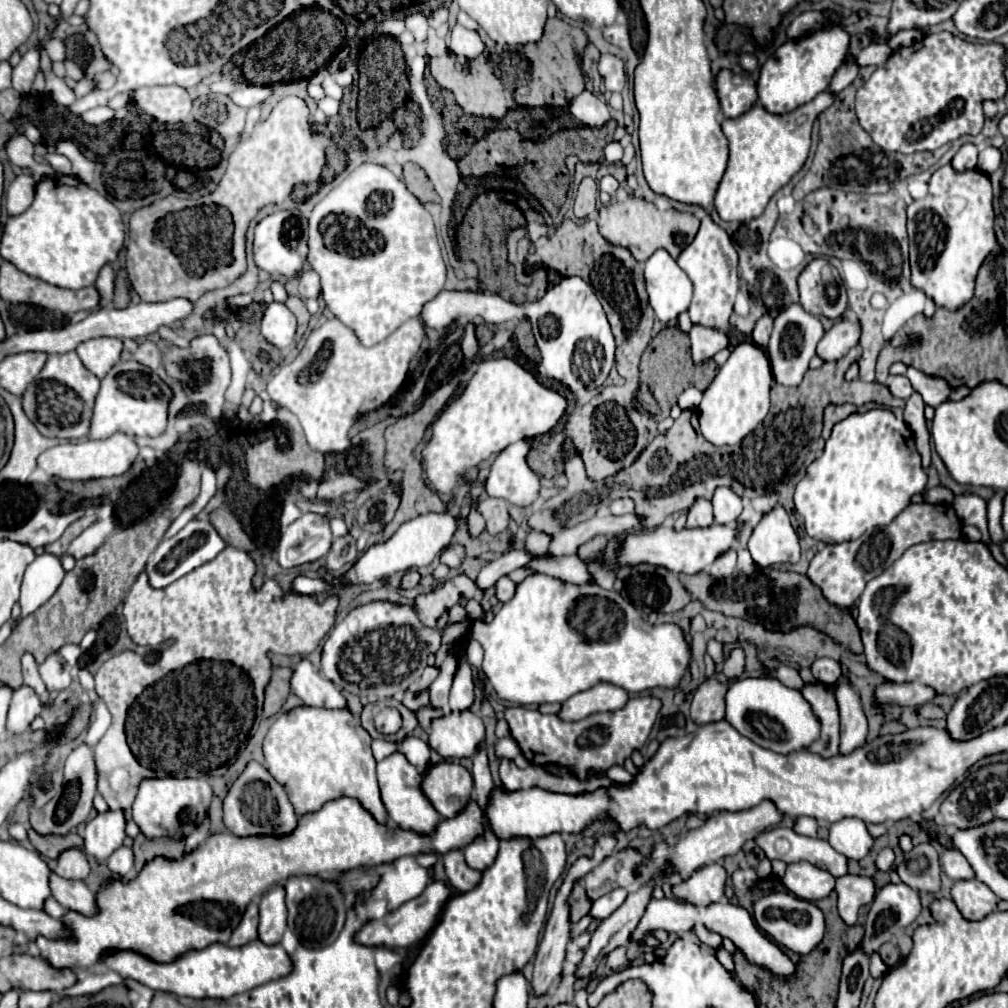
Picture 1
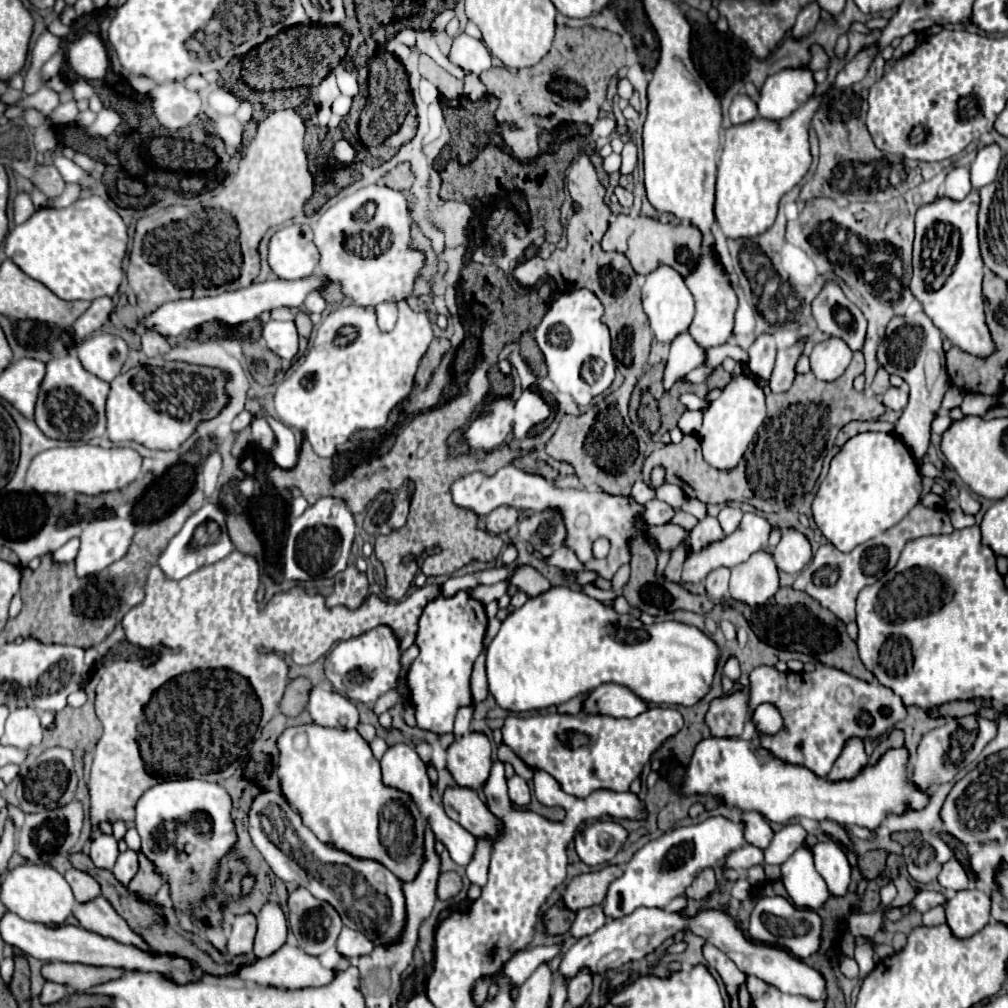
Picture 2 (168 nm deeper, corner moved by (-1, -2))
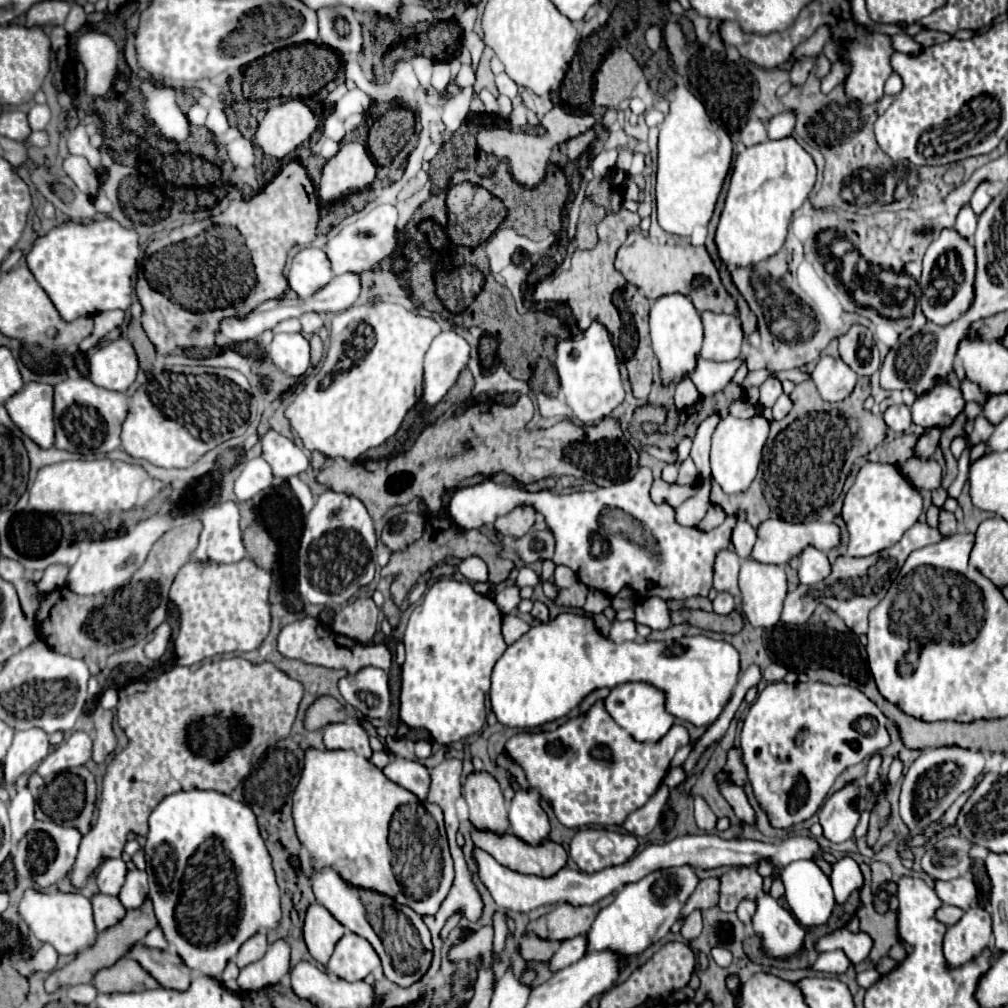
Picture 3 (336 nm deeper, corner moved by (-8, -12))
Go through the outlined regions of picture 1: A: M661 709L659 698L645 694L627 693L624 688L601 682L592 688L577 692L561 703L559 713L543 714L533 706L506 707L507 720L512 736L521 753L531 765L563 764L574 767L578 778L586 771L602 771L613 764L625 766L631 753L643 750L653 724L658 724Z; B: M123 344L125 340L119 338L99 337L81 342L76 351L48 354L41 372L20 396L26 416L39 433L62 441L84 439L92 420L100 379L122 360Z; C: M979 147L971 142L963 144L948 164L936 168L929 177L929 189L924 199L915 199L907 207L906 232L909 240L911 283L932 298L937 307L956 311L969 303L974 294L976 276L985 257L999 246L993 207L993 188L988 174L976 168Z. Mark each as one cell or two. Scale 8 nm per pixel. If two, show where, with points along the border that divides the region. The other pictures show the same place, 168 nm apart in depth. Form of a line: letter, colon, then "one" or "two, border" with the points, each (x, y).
A: two, border (631, 695), (623, 707), (615, 710), (597, 711), (578, 720), (565, 721), (556, 714)
B: two, border (76, 351), (75, 353), (80, 361), (94, 375), (100, 378)
C: two, border (951, 162), (958, 171), (975, 167)

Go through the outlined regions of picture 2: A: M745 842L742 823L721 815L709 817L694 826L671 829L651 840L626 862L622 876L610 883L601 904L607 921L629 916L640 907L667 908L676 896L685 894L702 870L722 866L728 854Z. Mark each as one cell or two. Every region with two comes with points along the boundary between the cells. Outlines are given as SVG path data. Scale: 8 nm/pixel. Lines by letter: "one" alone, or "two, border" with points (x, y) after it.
A: one

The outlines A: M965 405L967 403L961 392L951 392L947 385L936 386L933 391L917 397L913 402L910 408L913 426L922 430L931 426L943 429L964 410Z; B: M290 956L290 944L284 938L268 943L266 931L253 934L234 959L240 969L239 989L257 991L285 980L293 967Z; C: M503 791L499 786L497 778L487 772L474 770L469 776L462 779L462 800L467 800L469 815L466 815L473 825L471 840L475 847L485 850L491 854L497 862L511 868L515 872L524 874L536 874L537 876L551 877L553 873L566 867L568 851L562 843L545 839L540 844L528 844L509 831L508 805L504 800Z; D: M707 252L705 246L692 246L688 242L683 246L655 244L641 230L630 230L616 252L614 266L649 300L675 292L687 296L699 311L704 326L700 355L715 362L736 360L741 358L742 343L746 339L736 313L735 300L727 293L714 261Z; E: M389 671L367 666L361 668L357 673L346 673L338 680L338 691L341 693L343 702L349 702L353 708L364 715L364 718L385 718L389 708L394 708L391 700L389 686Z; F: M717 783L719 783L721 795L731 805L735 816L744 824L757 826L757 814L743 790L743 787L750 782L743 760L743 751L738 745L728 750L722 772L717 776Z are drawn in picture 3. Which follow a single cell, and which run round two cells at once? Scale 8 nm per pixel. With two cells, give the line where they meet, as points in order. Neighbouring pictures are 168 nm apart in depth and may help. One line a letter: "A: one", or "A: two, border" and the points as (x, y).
A: one
B: two, border (268, 943), (264, 953), (258, 959), (240, 969)
C: two, border (474, 827), (491, 829), (495, 832), (508, 830)
D: two, border (700, 313), (705, 310), (735, 313)
E: one
F: two, border (722, 771), (730, 783), (739, 785), (742, 788)

